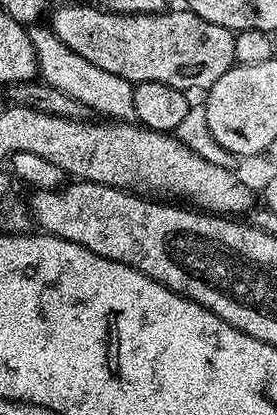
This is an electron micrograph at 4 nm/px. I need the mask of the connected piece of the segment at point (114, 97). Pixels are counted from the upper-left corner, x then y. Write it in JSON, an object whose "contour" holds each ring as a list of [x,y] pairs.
{"contour":[[[33,23],[27,27],[28,38],[31,39],[35,49],[38,74],[46,85],[53,86],[64,94],[78,99],[88,110],[103,114],[103,117],[134,122],[134,84],[123,79],[122,76],[114,75],[111,71],[105,71],[90,63],[83,56],[78,55],[65,43],[60,43],[57,36],[49,26],[41,23]]]}

